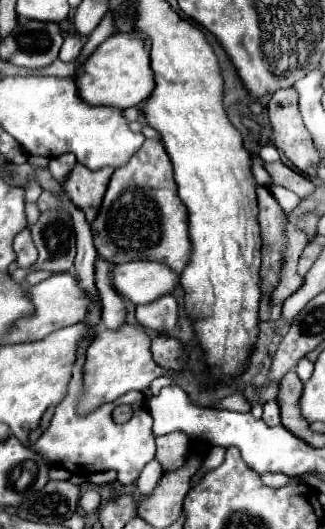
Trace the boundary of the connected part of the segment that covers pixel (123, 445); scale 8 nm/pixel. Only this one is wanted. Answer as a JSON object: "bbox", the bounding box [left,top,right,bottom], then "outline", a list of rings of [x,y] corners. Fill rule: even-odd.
{"bbox":[33,343,155,485],"outline":[[[87,343],[81,345],[79,349],[79,357],[73,369],[73,379],[69,383],[69,391],[67,397],[55,407],[55,415],[51,419],[49,429],[39,437],[37,443],[33,443],[33,451],[37,451],[39,455],[45,455],[53,465],[67,469],[73,475],[85,475],[85,473],[99,473],[99,471],[117,471],[117,481],[121,485],[131,485],[137,481],[141,469],[153,459],[155,455],[155,437],[153,437],[153,419],[147,411],[147,401],[143,397],[143,393],[139,391],[131,391],[123,397],[119,397],[113,403],[101,405],[99,409],[95,409],[93,413],[79,417],[75,413],[77,401],[79,401],[79,391],[81,391],[81,367],[85,363],[85,349]],[[117,405],[131,405],[133,409],[133,417],[119,425],[113,421],[111,413]]]}

